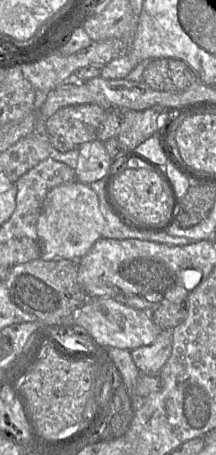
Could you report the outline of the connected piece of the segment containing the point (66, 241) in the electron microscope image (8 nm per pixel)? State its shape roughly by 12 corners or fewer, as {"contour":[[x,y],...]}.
{"contour":[[53,188],[37,223],[41,259],[80,260],[102,238],[98,195]]}

